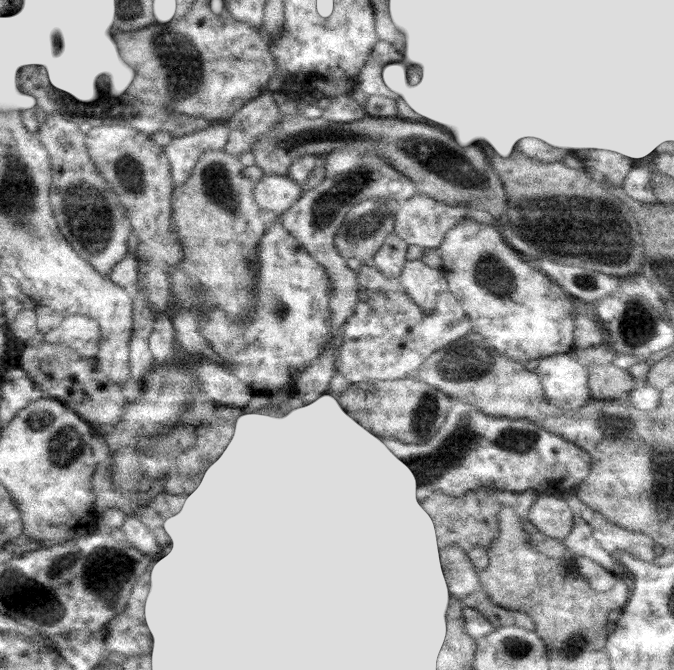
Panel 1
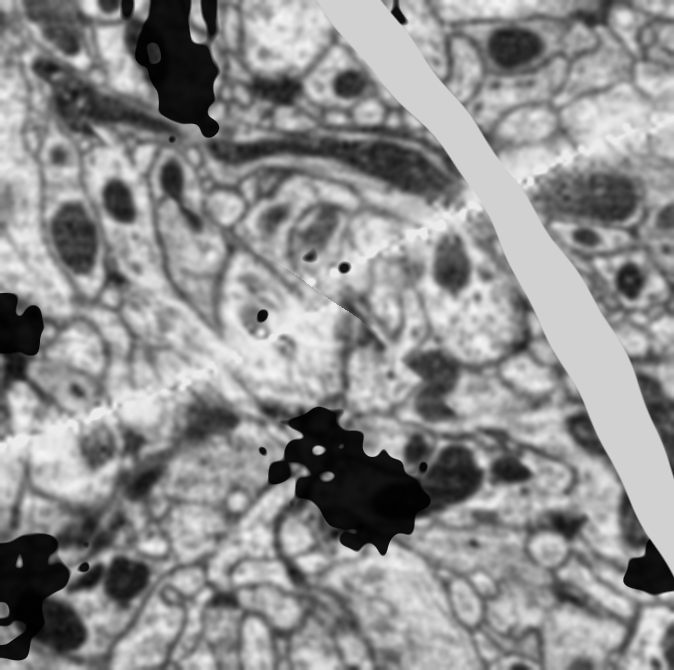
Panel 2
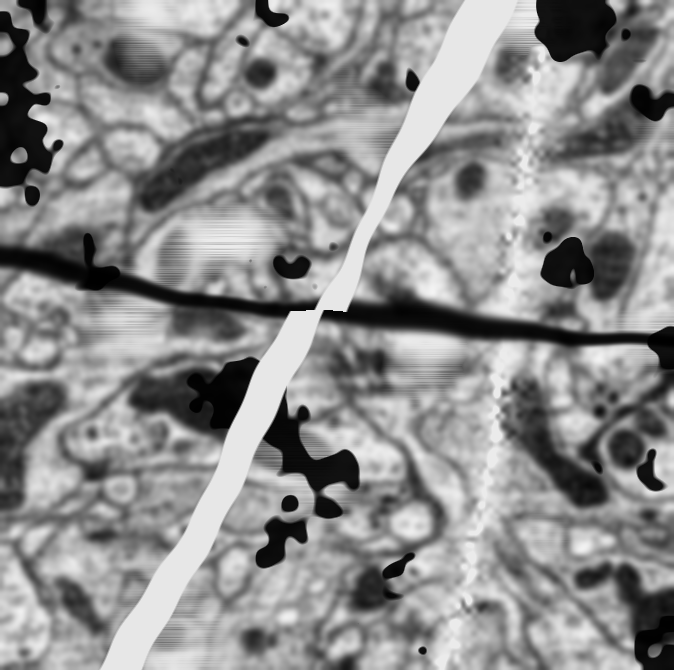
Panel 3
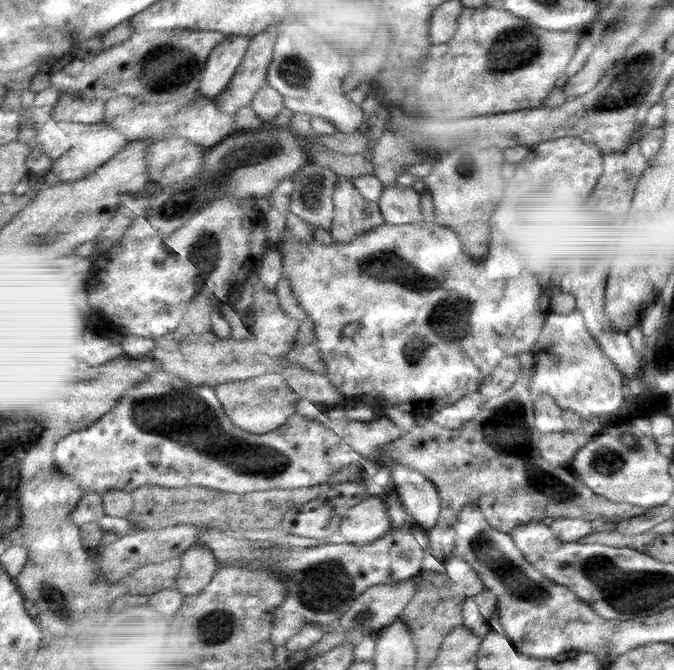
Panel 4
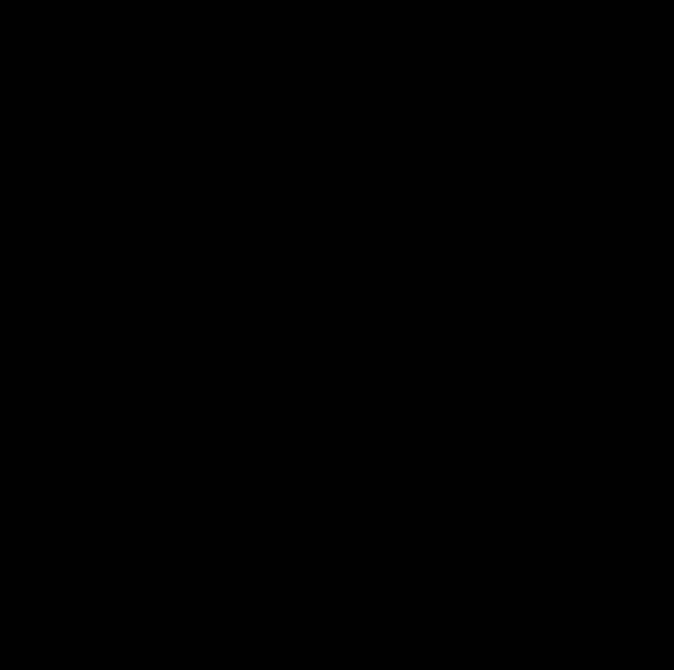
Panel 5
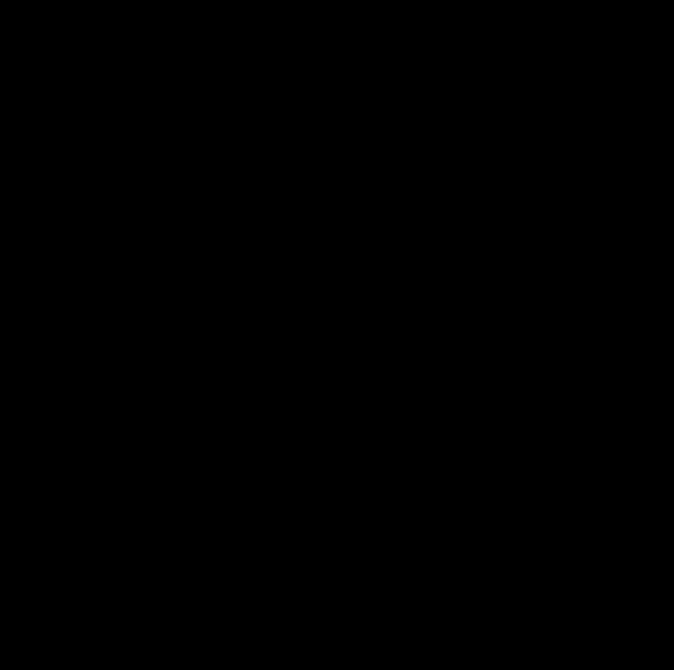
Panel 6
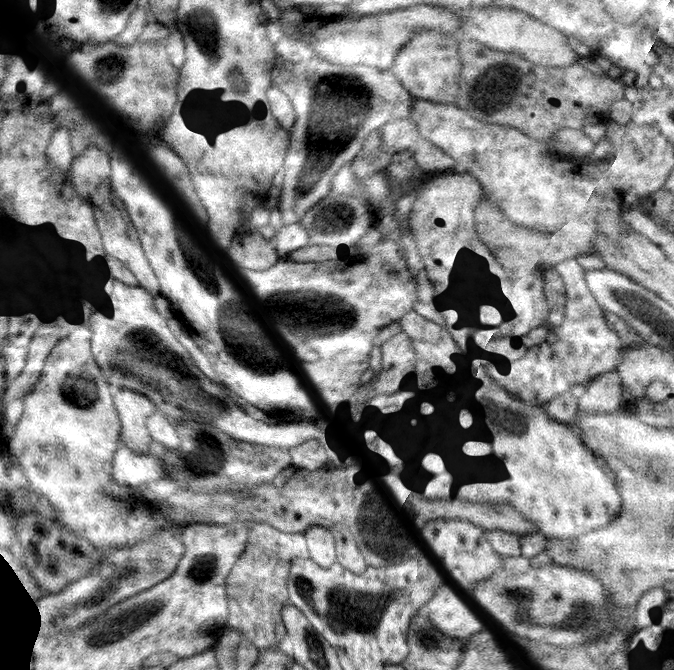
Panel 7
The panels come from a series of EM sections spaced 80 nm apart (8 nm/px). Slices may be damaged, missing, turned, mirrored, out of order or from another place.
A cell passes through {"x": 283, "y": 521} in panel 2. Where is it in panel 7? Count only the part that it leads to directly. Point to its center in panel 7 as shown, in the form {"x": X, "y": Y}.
{"x": 322, "y": 548}

